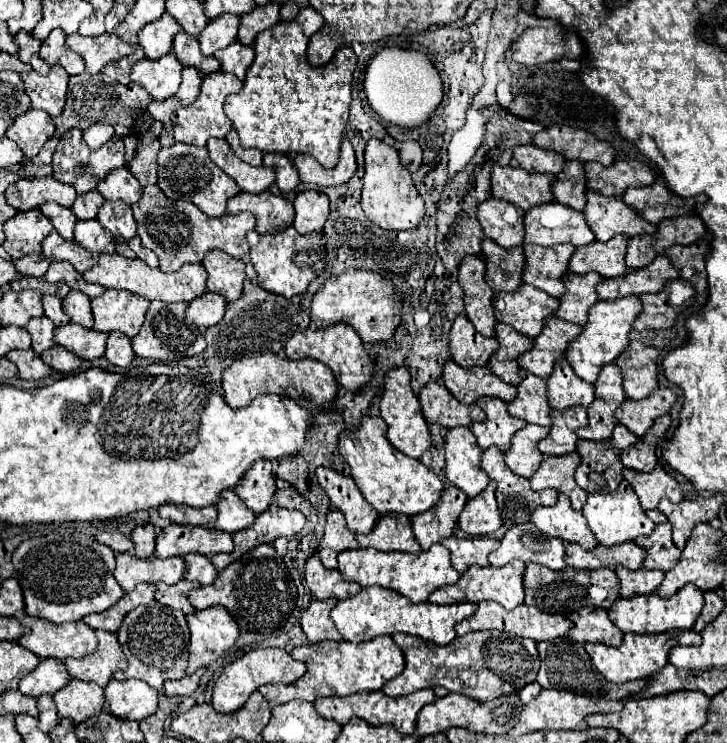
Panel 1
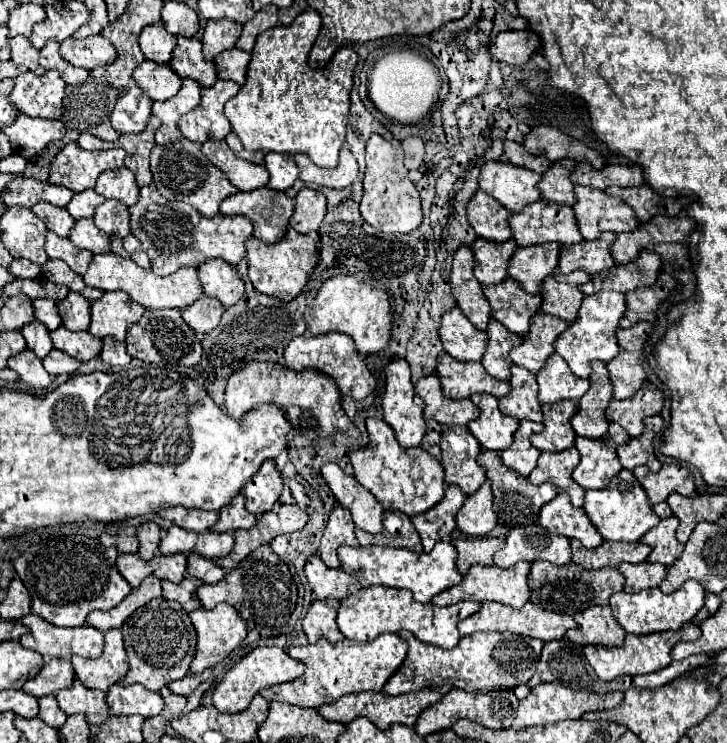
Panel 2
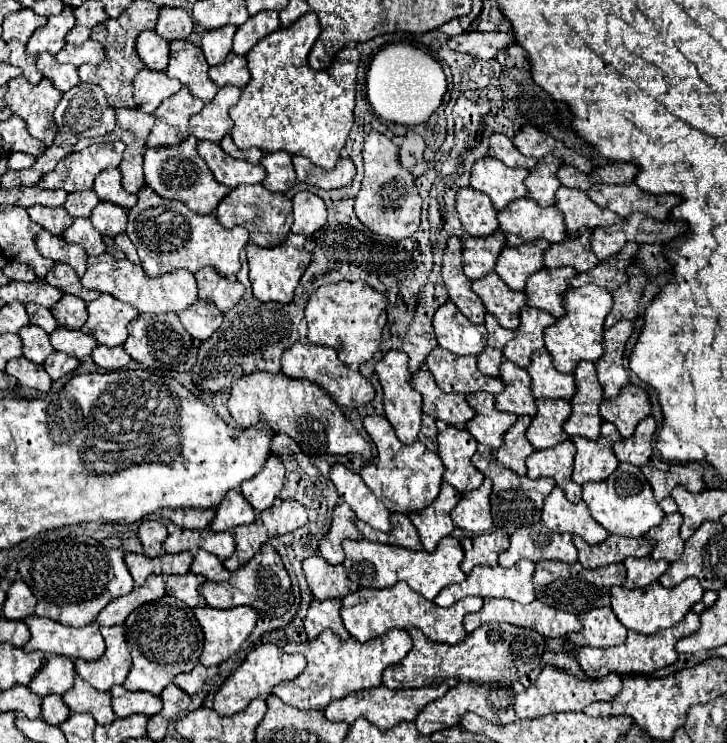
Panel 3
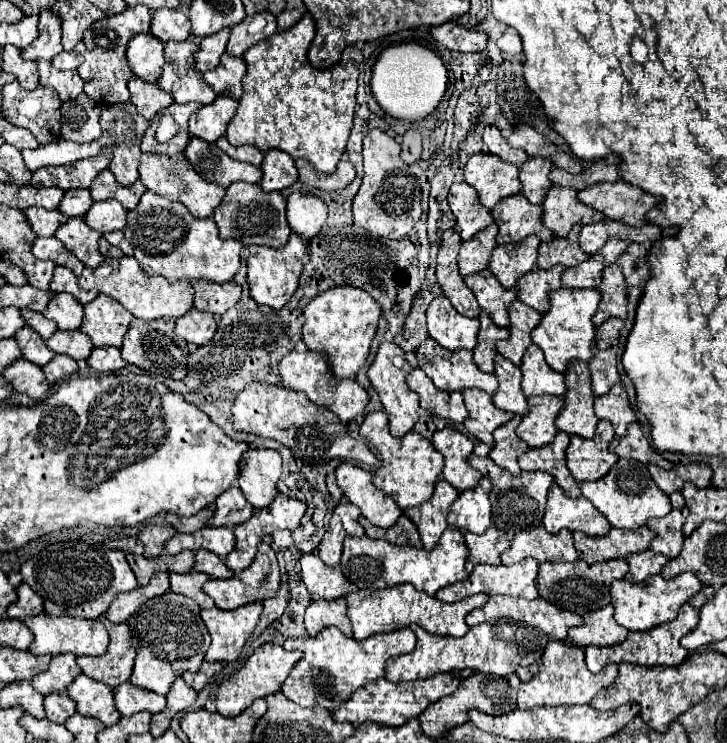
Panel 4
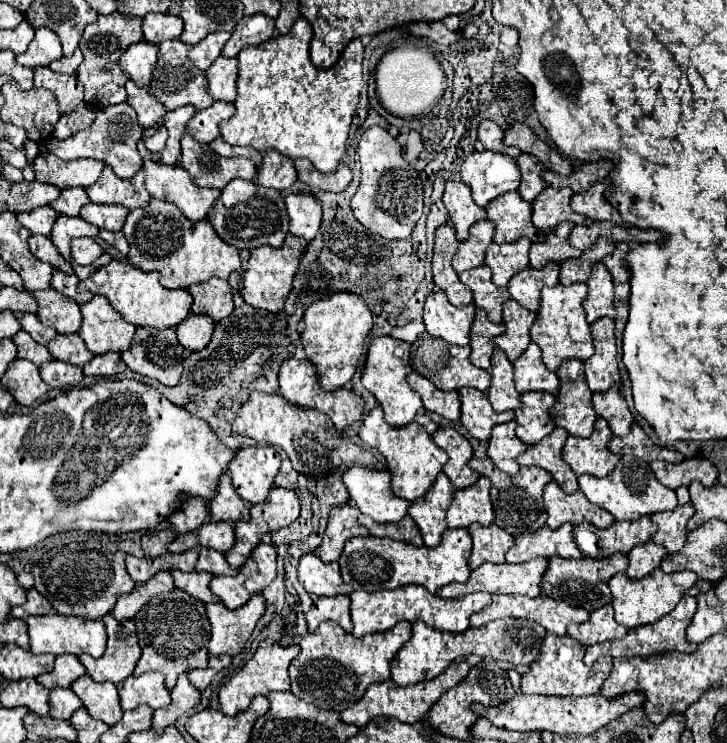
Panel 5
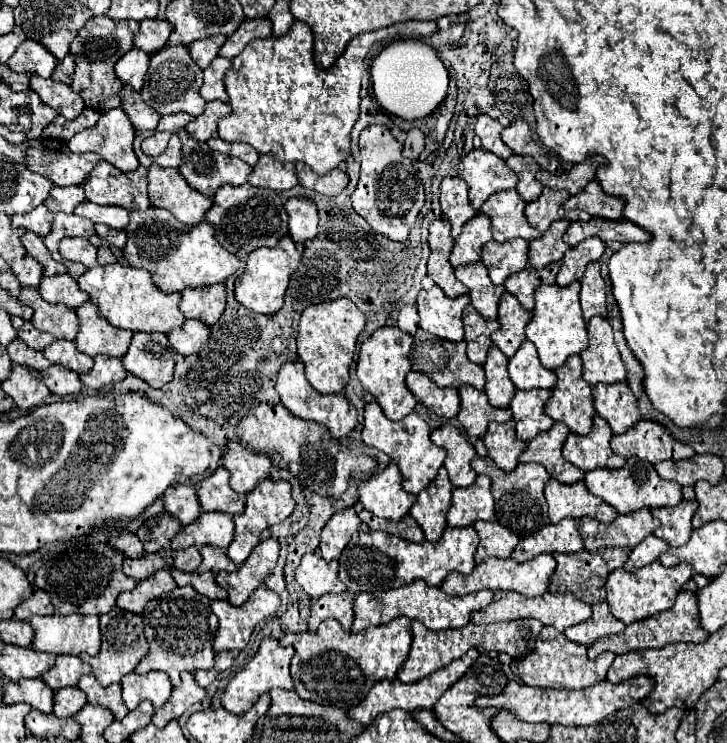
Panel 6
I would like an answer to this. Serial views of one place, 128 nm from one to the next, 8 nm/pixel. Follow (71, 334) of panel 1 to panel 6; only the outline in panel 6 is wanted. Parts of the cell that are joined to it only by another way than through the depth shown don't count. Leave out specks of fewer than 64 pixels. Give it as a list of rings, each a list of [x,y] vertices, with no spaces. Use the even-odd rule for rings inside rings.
[[[54,340],[46,350],[44,356],[48,356],[50,362],[54,364],[62,364],[78,374],[84,374],[88,370],[92,370],[94,360],[88,354],[82,354],[74,342],[70,340]]]

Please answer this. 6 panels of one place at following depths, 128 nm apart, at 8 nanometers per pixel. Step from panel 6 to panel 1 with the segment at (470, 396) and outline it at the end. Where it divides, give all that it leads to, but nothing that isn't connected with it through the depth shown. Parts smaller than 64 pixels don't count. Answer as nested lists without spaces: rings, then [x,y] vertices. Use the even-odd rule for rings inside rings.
[[[486,396],[486,398],[480,398],[476,404],[488,416],[486,422],[476,422],[470,428],[476,436],[478,446],[482,450],[486,450],[490,446],[498,446],[502,452],[508,452],[514,432],[524,428],[526,422],[518,420],[518,418],[512,418],[506,410],[506,402],[502,402],[500,398],[488,398]]]

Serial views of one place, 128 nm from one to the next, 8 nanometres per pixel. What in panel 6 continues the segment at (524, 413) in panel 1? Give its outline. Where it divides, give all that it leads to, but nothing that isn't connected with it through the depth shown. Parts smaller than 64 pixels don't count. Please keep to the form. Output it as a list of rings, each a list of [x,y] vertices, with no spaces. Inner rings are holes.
[[[492,346],[488,352],[488,360],[484,364],[484,370],[486,370],[484,392],[490,400],[490,404],[496,408],[508,408],[512,402],[512,396],[516,392],[516,388],[508,376],[506,364],[508,364],[508,358],[500,352],[500,348]]]

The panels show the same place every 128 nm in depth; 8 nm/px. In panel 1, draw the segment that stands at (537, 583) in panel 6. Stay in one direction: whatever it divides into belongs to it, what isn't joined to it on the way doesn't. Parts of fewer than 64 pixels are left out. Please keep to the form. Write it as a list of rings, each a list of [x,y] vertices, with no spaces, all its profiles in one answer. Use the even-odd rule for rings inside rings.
[[[512,560],[508,566],[472,566],[468,568],[460,580],[452,586],[446,588],[438,588],[434,590],[428,600],[434,604],[456,604],[456,602],[482,602],[482,600],[494,600],[498,604],[502,604],[504,608],[512,610],[516,606],[520,606],[524,602],[524,588],[522,588],[522,574],[524,574],[524,562],[520,560]]]

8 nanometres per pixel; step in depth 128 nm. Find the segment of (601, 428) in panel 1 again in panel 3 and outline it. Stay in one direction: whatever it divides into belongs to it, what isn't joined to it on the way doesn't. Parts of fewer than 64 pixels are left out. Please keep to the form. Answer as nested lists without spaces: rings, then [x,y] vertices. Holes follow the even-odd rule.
[[[580,362],[574,372],[574,378],[576,378],[576,396],[570,400],[572,414],[566,420],[564,430],[568,436],[584,436],[596,440],[600,436],[602,426],[598,406],[604,400],[596,376],[596,366],[592,362]]]

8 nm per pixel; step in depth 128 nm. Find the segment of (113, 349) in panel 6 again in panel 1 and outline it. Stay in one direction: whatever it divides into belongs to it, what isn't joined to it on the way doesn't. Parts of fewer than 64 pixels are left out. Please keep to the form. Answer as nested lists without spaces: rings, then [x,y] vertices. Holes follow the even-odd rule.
[[[106,290],[102,296],[92,300],[94,330],[96,332],[122,332],[134,338],[144,322],[144,314],[150,300],[134,296],[128,290]]]

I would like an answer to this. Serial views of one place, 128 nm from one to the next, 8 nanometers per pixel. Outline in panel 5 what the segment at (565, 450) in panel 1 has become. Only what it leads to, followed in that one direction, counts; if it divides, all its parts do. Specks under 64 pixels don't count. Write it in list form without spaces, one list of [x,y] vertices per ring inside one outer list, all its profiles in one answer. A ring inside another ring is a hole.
[[[526,392],[520,396],[520,400],[522,406],[516,410],[516,436],[524,444],[532,446],[550,436],[556,428],[548,416],[548,410],[556,402],[556,396],[548,392]]]

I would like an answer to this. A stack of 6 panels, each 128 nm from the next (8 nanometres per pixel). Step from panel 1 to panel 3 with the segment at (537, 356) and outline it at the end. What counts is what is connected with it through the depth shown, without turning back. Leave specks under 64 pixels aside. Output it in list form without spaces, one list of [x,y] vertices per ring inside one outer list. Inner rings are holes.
[[[532,306],[522,308],[516,338],[504,346],[504,356],[520,368],[528,368],[532,352],[544,346],[544,330],[554,322],[556,318],[544,310]]]

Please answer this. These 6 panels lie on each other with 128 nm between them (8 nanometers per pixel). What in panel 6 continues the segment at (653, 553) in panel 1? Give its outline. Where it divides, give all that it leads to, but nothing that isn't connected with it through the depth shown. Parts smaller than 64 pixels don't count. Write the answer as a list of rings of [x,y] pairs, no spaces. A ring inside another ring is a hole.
[[[683,500],[674,508],[656,508],[652,514],[660,520],[656,536],[665,540],[672,548],[684,545],[690,539],[692,518],[698,508],[696,500]]]

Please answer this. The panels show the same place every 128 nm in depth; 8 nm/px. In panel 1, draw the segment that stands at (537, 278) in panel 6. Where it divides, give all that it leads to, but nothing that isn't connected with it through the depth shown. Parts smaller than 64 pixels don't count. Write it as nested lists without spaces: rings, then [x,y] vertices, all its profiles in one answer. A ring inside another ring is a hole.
[[[592,272],[588,274],[566,274],[564,284],[566,284],[566,294],[560,298],[560,308],[556,312],[558,318],[574,322],[574,324],[588,324],[588,308],[598,302],[596,286],[602,282],[602,276],[596,276]]]

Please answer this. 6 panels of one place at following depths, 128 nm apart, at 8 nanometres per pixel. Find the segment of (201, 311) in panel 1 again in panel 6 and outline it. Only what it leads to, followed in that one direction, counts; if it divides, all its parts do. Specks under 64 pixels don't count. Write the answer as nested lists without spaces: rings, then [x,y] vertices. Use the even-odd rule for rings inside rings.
[[[186,320],[180,328],[172,330],[168,334],[168,338],[170,338],[170,344],[174,346],[174,350],[178,354],[190,356],[202,348],[202,344],[208,340],[208,334],[210,334],[210,328],[204,322]]]

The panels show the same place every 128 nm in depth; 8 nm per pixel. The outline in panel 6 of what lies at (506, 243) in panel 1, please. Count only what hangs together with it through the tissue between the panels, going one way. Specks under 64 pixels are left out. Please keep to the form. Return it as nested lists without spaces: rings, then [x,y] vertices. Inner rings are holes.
[[[444,178],[440,186],[440,204],[444,218],[452,224],[452,236],[458,238],[462,226],[478,214],[468,200],[468,186],[462,178]]]

